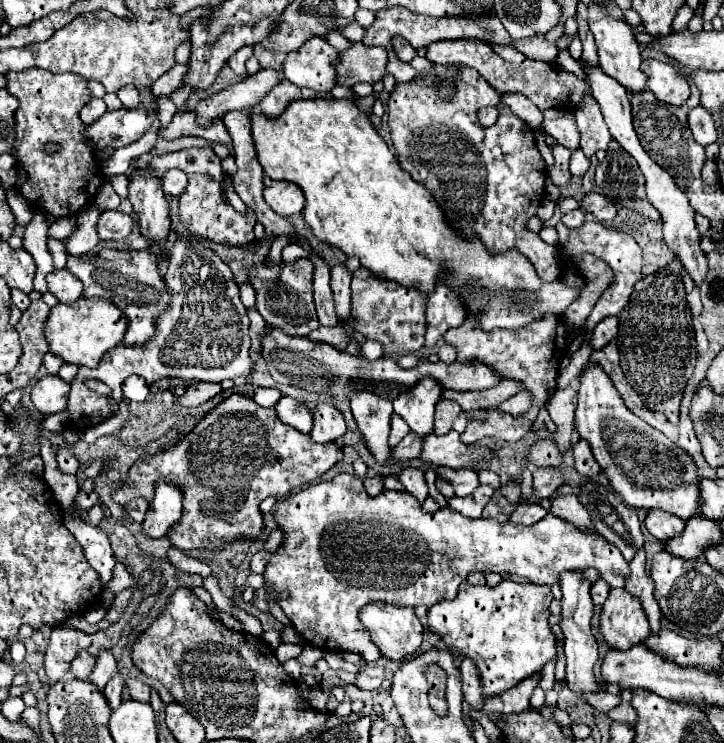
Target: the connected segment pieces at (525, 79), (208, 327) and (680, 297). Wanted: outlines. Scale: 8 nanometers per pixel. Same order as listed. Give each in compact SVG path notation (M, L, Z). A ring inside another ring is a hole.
M440 40L428 46L428 54L426 58L430 62L436 64L458 64L458 66L470 66L474 70L478 70L480 76L484 76L484 80L488 80L488 84L492 84L492 88L496 88L498 92L520 92L526 98L530 98L540 110L546 108L554 108L554 106L562 106L566 110L574 110L578 108L578 104L584 100L586 94L590 94L590 86L586 80L574 76L572 72L562 70L558 64L548 64L548 62L536 62L536 60L526 60L522 64L510 64L506 60L502 60L492 48L490 44L482 42L482 40ZM556 98L566 98L566 102L558 102Z
M178 238L174 242L168 262L170 264L164 280L172 290L172 304L156 322L154 338L142 346L116 346L108 350L96 368L78 368L78 374L70 384L72 390L68 396L70 424L77 426L76 429L88 428L108 420L112 416L108 400L124 400L122 384L132 374L142 376L146 384L152 386L162 378L222 382L226 378L232 380L236 376L248 376L252 372L248 334L250 318L244 310L230 268L204 244L186 238ZM90 376L106 382L112 388L112 396L90 392L84 386L84 378Z
M674 260L670 266L660 270L660 274L646 276L646 282L636 286L628 308L618 316L620 334L616 338L620 368L628 376L628 384L642 396L650 410L666 414L672 424L678 422L680 400L690 376L694 374L698 358L692 314L686 302L684 284L678 276L680 270L682 264Z

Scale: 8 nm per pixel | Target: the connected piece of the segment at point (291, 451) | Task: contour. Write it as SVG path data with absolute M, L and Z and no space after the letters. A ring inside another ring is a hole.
M230 394L180 442L154 456L140 456L112 498L120 506L134 498L144 498L150 504L158 480L174 484L186 498L182 518L168 530L172 544L182 552L224 550L238 540L254 542L262 536L264 524L258 506L264 498L286 498L290 490L320 478L342 456L344 452L336 442L316 444L308 434L278 420L274 408L268 408L264 422L258 422L258 410L242 408L242 394Z

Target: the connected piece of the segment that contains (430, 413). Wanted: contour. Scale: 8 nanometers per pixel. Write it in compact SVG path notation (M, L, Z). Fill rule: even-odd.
M420 380L420 384L394 398L394 412L404 418L416 434L428 436L434 428L434 406L440 396L442 388L436 380Z

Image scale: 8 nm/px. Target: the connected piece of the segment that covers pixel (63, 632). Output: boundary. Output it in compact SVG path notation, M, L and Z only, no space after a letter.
M56 626L52 630L50 636L50 646L46 650L46 658L44 658L44 670L48 676L48 682L44 688L50 688L54 682L58 682L70 666L70 660L86 650L90 646L90 636L74 630L74 628L64 628L64 626Z

